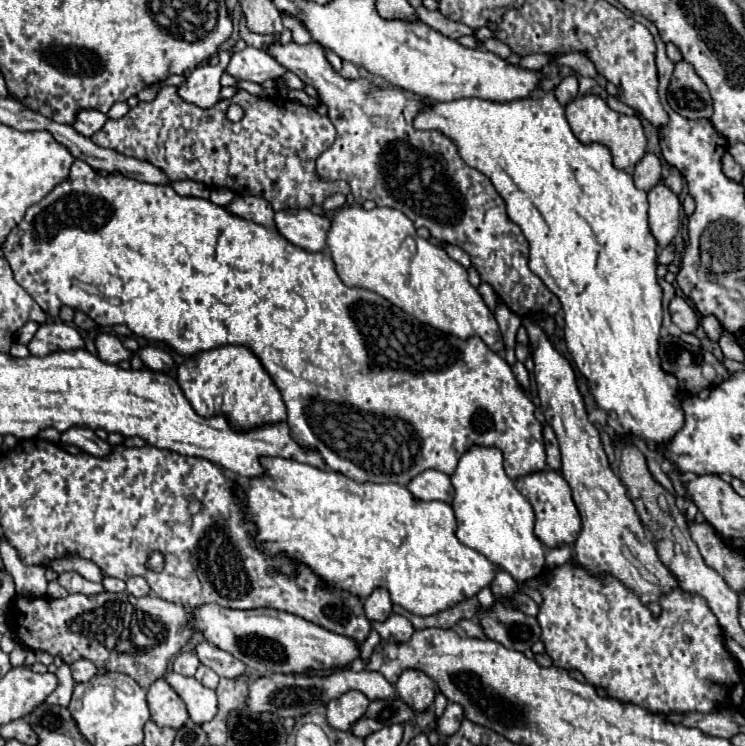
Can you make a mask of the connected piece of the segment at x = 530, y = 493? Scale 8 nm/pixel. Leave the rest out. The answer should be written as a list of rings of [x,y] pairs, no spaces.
[[[554,470],[532,472],[532,474],[516,478],[514,484],[520,490],[520,494],[534,508],[534,514],[536,514],[534,534],[538,536],[540,542],[544,542],[550,548],[556,548],[560,544],[572,544],[576,540],[576,536],[580,534],[580,528],[582,528],[580,526],[580,514],[578,514],[578,510],[574,506],[568,482],[558,472],[554,472]]]

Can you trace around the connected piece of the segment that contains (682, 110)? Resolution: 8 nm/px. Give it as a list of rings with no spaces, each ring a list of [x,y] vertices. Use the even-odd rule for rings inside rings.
[[[680,60],[674,64],[674,74],[668,86],[668,104],[684,118],[710,118],[712,100],[706,84],[694,68]]]

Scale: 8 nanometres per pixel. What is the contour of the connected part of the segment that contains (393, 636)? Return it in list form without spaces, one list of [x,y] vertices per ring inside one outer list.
[[[392,614],[386,622],[372,622],[374,630],[380,634],[382,640],[388,640],[388,642],[408,642],[412,638],[412,632],[414,626],[410,624],[408,618],[404,616],[398,616],[398,614]]]

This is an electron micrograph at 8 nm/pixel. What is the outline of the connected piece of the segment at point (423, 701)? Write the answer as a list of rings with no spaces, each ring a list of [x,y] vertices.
[[[404,670],[396,682],[396,690],[406,704],[422,712],[432,704],[436,684],[420,670]]]

